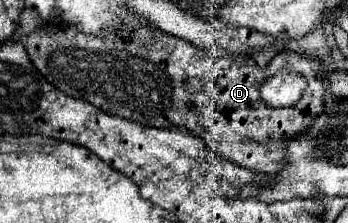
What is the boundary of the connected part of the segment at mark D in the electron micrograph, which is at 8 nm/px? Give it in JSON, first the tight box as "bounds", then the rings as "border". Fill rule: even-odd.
{"bounds":[24,30,324,176],"border":[[[36,30],[36,34],[28,34],[24,38],[24,46],[38,72],[64,94],[84,98],[86,102],[94,104],[96,108],[112,116],[134,120],[144,126],[184,126],[194,136],[200,136],[206,142],[206,146],[214,150],[214,154],[220,154],[222,158],[228,158],[252,172],[264,172],[270,176],[276,174],[276,170],[280,170],[280,166],[284,164],[284,146],[292,138],[304,134],[316,120],[316,114],[324,110],[324,86],[314,76],[312,62],[292,52],[276,56],[268,64],[268,68],[258,68],[252,56],[230,56],[220,52],[198,50],[196,46],[180,38],[168,36],[164,32],[152,34],[150,30],[140,30],[140,34],[132,38],[132,42],[120,42],[120,38],[96,38],[92,34],[72,34],[72,30]],[[286,64],[296,74],[306,76],[308,86],[294,106],[276,110],[260,98],[260,86],[264,84],[264,80],[284,70]]]}

